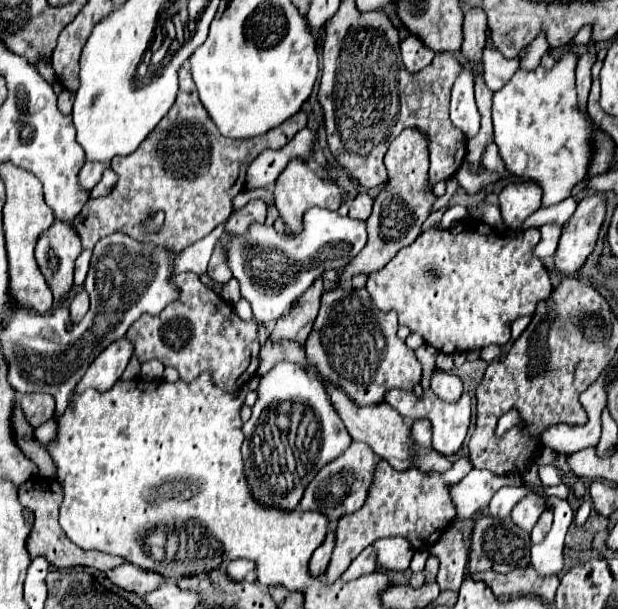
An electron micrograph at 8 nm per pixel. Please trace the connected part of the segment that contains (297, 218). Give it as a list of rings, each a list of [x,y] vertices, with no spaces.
[[[303,158],[291,160],[289,166],[281,172],[281,176],[275,182],[275,206],[277,206],[285,226],[295,234],[301,234],[301,230],[303,230],[303,214],[309,208],[321,206],[321,208],[327,208],[327,210],[337,210],[339,204],[341,204],[339,186],[335,186],[333,182],[323,182],[319,176],[315,176],[315,172],[303,162]]]

